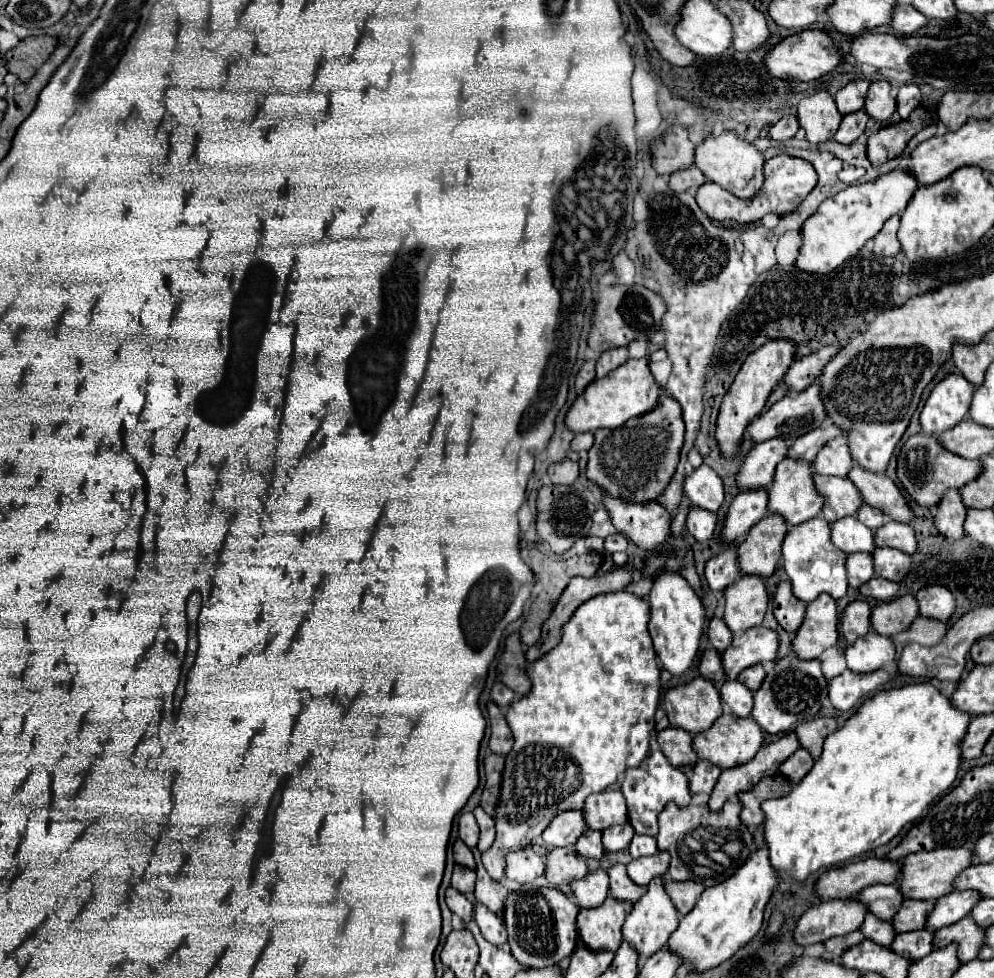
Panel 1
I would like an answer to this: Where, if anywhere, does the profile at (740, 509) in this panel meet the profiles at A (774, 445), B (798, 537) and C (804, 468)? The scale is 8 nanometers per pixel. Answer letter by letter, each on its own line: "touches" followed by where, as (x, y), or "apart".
A: touches (753, 489)
B: apart
C: touches (767, 500)

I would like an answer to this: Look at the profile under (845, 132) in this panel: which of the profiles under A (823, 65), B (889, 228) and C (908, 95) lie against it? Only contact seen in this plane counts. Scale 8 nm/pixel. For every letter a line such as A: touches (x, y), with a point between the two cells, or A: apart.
A: apart
B: apart
C: apart

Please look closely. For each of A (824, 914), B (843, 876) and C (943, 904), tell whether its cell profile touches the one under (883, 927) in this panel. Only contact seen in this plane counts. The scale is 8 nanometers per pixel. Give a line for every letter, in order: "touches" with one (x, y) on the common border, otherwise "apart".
A: touches (862, 921)
B: apart
C: apart

